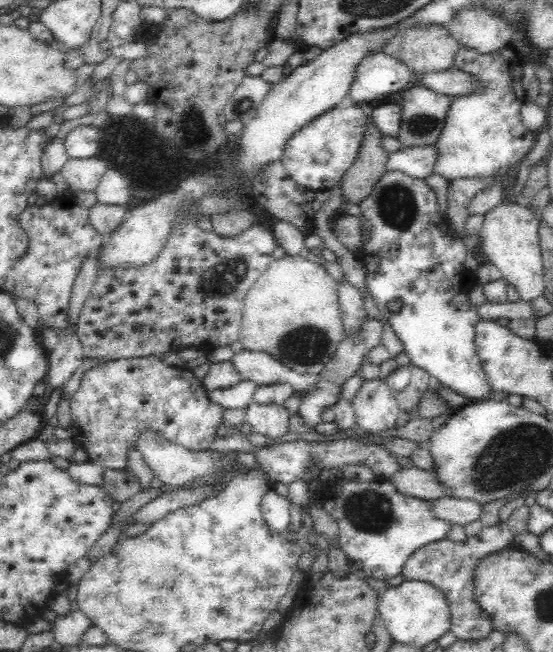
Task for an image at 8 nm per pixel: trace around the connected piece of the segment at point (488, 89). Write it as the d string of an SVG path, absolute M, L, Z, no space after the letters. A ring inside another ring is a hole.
M511 42L488 54L460 46L454 67L474 75L483 87L473 93L451 97L442 132L434 144L437 157L433 173L441 174L448 182L480 175L495 177L508 172L525 158L537 136L524 126L520 115L520 108L526 101L522 65L522 56Z

